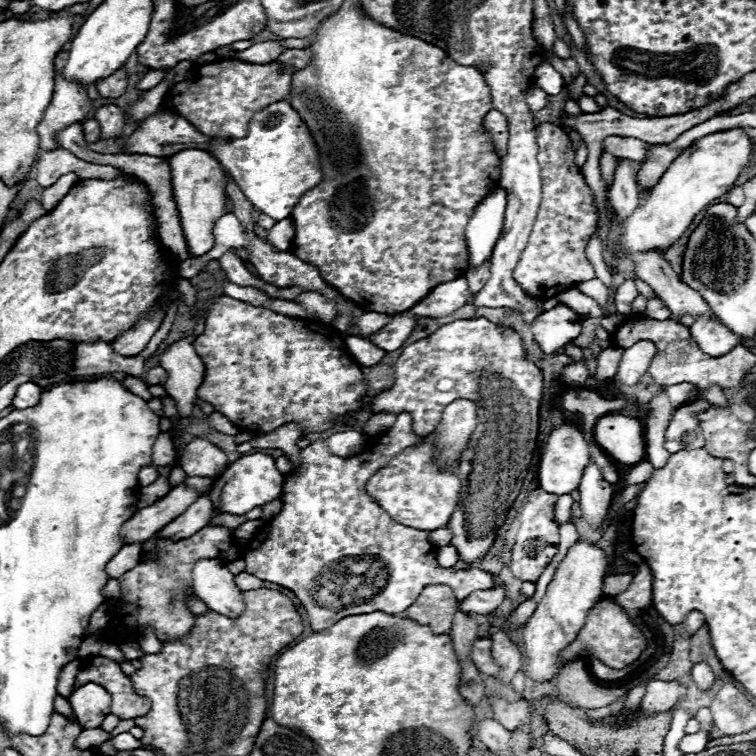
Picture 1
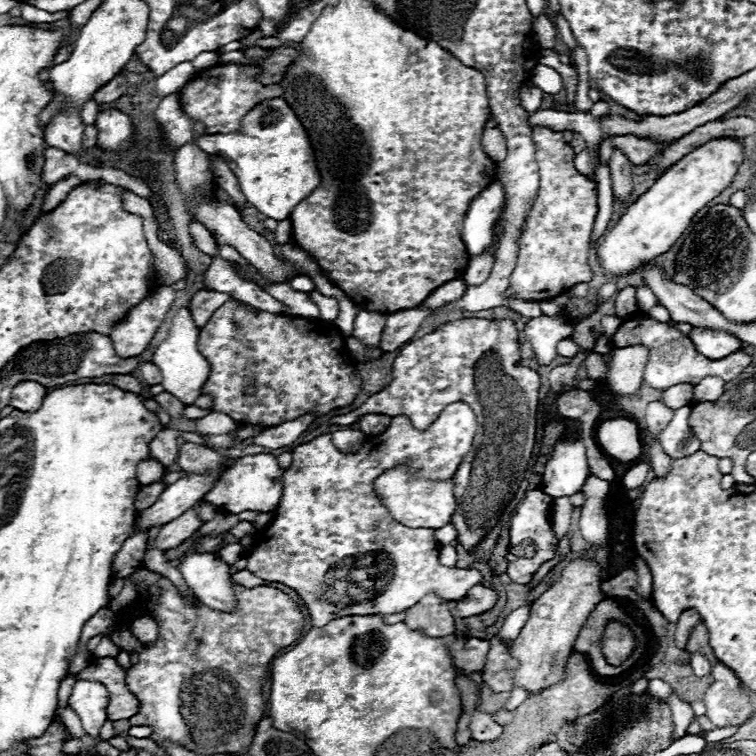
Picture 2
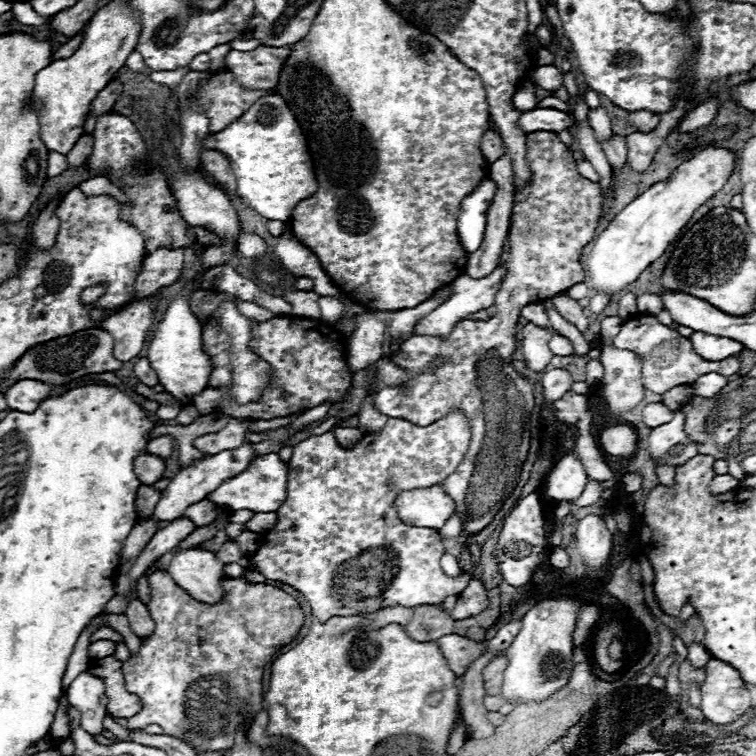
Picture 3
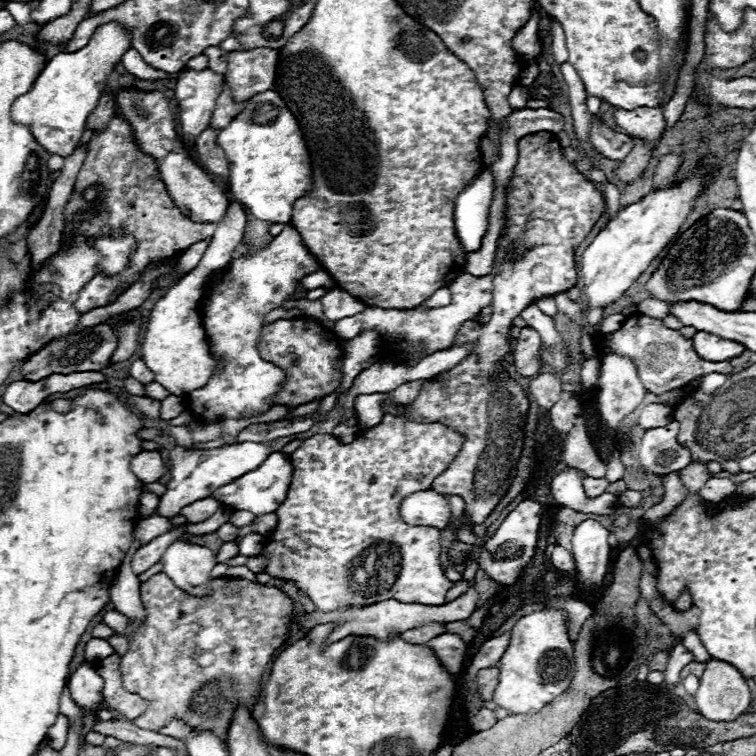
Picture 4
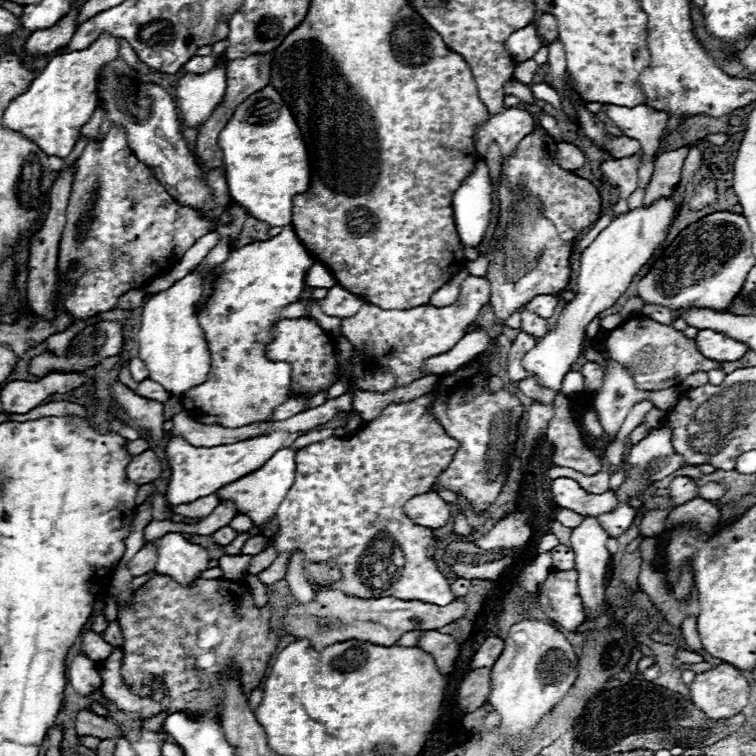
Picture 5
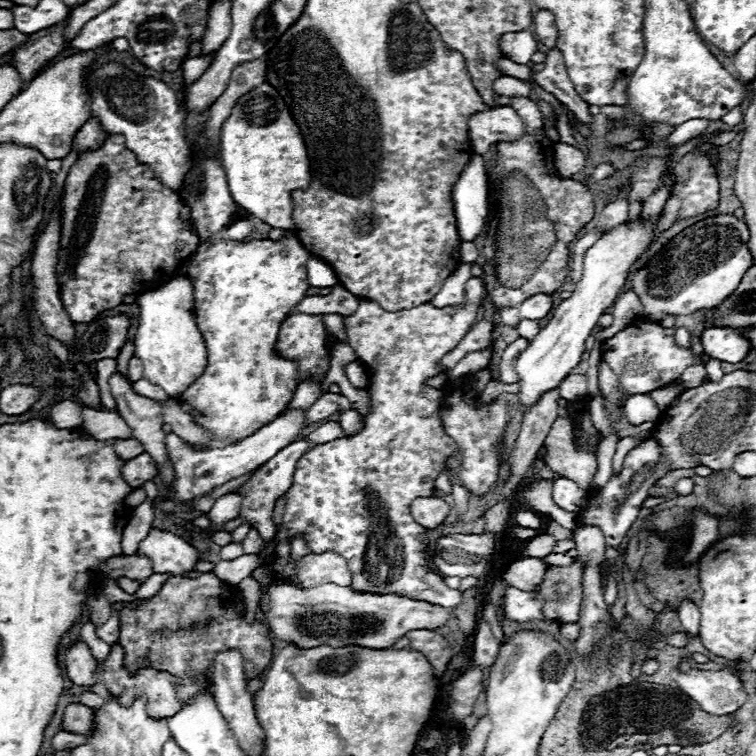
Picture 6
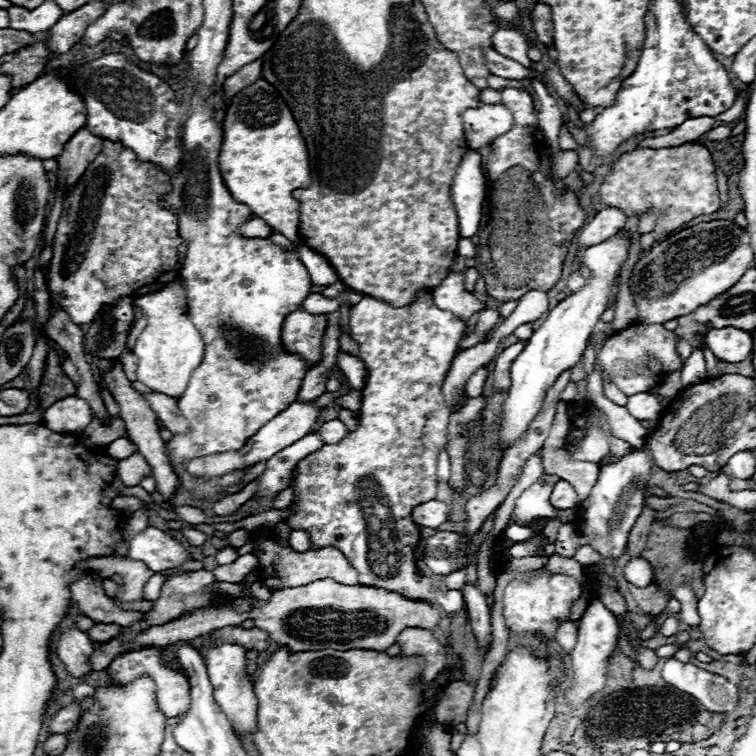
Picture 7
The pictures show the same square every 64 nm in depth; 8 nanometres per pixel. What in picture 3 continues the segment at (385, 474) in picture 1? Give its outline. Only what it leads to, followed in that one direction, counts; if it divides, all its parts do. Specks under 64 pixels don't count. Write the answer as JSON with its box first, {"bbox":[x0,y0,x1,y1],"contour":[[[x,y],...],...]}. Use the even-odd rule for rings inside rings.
{"bbox":[396,484,454,530],"contour":[[[438,484],[420,490],[402,492],[396,498],[396,510],[404,524],[440,530],[454,512],[454,500]]]}

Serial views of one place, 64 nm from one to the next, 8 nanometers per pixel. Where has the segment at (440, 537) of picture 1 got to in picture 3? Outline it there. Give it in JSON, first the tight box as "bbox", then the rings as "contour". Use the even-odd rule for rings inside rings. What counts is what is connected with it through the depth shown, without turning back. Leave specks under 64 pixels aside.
{"bbox":[438,512,462,536],"contour":[[[454,512],[450,518],[448,518],[448,522],[438,530],[440,532],[440,536],[458,536],[460,532],[462,532],[462,522],[460,522],[460,514],[458,512]]]}

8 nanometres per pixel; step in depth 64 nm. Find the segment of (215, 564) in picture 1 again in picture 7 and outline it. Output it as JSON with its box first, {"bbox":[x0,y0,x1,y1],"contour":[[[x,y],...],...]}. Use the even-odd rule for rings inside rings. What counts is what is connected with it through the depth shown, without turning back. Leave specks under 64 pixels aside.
{"bbox":[128,526,190,572],"contour":[[[148,526],[144,532],[130,538],[128,558],[146,562],[150,570],[162,572],[184,564],[190,558],[190,552],[186,546],[182,546],[178,540],[174,540],[166,532],[154,526]]]}

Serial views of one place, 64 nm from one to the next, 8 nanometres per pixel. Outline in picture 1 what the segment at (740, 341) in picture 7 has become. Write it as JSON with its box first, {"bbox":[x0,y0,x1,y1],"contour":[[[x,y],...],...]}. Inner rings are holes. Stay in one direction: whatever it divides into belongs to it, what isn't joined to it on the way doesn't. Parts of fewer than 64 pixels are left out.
{"bbox":[690,318,742,358],"contour":[[[700,318],[698,322],[692,324],[690,334],[692,334],[694,342],[700,346],[700,350],[712,358],[728,354],[732,348],[736,348],[742,342],[742,338],[738,334],[730,332],[724,324],[710,322],[704,318]]]}

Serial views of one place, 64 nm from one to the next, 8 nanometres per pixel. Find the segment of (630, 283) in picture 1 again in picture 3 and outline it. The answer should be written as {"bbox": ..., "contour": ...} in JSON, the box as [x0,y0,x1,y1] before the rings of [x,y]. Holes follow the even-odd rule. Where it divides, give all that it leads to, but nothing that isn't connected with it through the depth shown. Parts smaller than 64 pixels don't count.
{"bbox":[618,292,636,319],"contour":[[[627,292],[619,300],[618,316],[626,319],[630,314],[636,314],[636,297],[634,294]]]}

